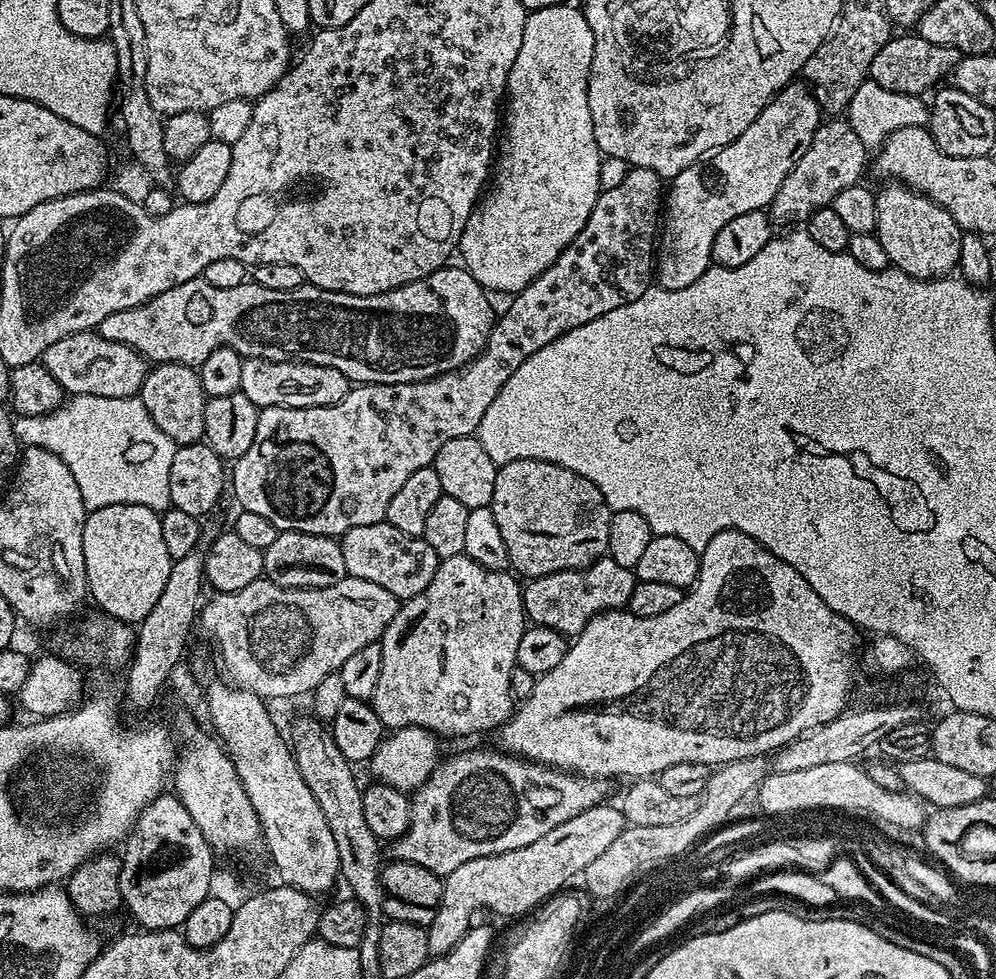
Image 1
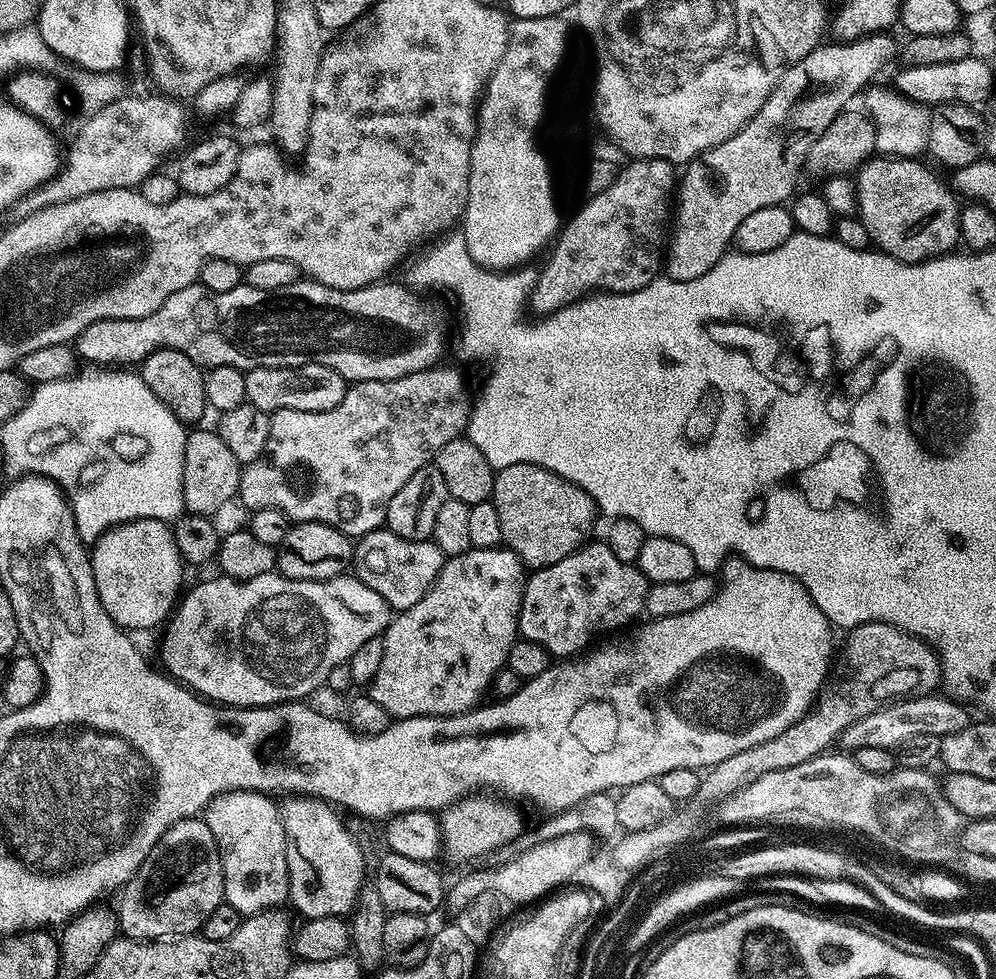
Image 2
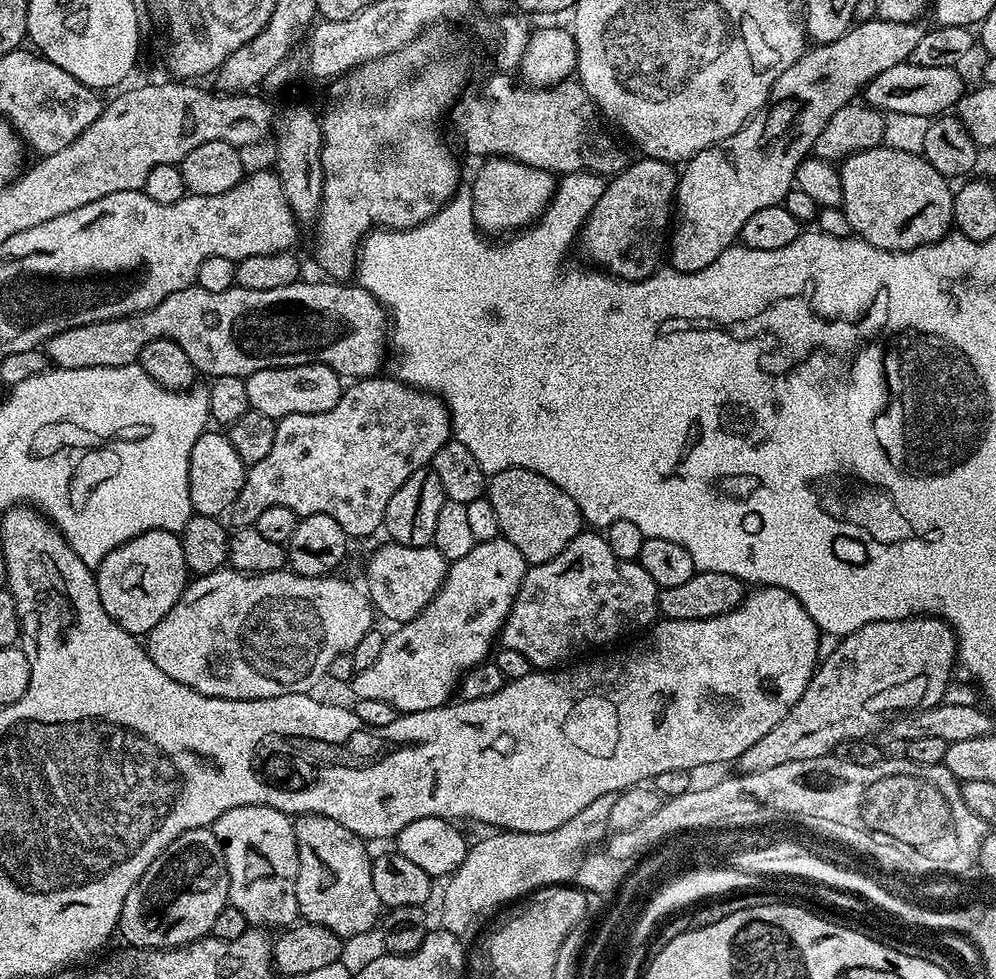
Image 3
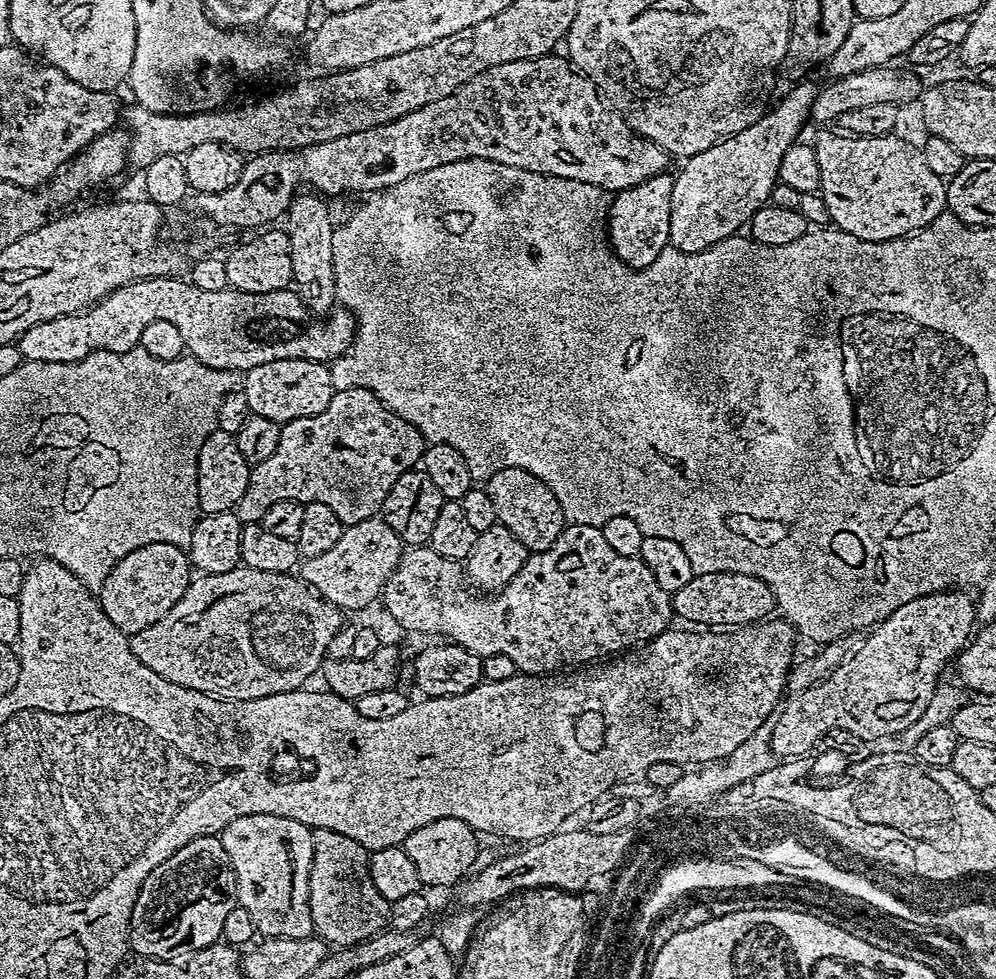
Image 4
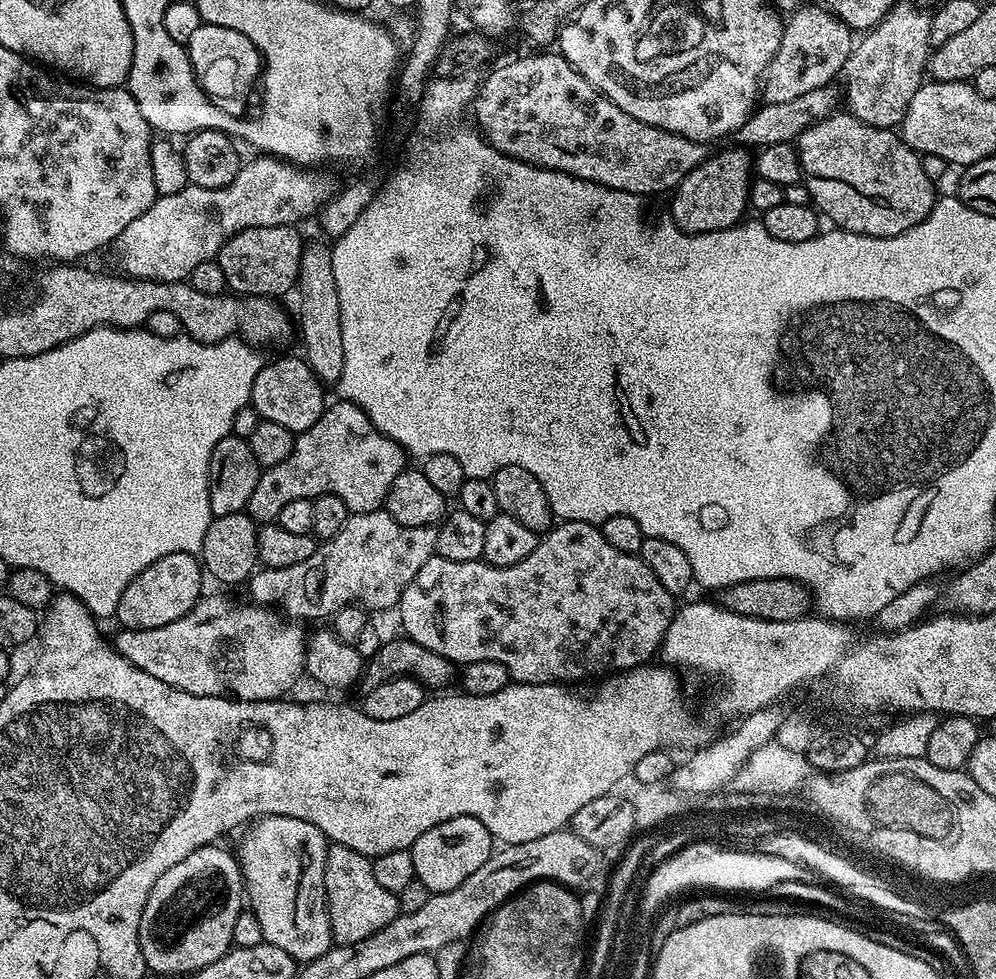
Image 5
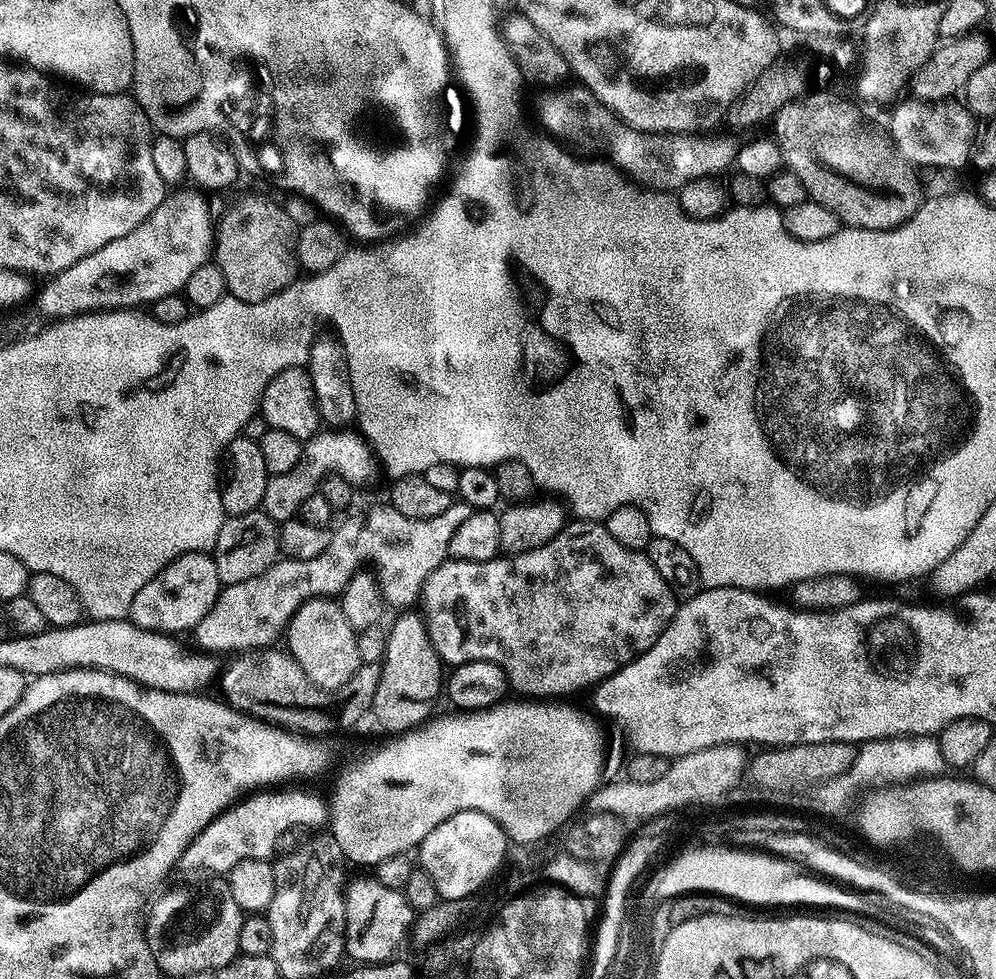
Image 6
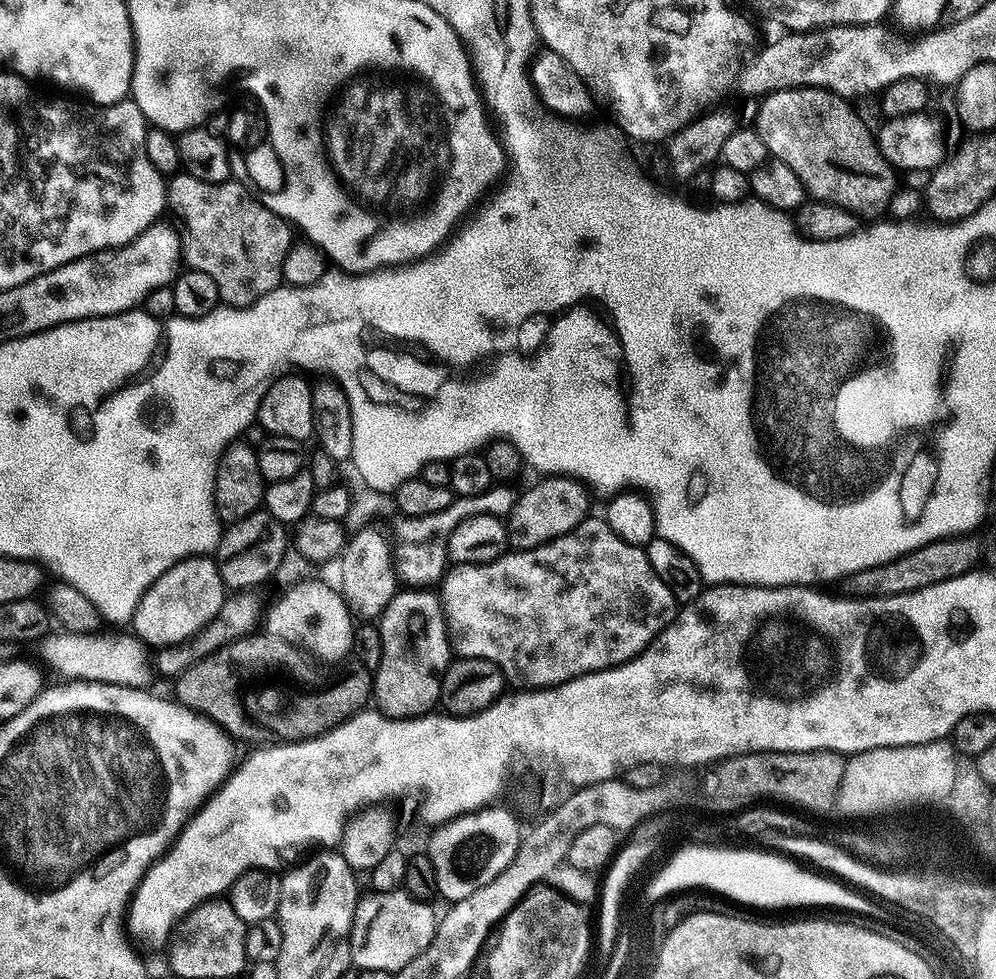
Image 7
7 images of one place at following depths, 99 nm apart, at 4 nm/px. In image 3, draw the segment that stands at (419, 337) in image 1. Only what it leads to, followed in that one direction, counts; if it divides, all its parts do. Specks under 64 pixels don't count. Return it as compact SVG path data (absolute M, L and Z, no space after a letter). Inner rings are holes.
M297 282L290 286L278 286L278 290L246 290L245 288L233 286L230 290L222 290L222 294L210 294L210 290L202 290L195 286L186 290L178 290L178 294L170 294L165 300L158 302L150 310L137 315L119 316L116 320L103 320L102 322L94 322L93 324L78 326L70 330L62 330L62 334L58 334L48 340L46 345L47 359L57 368L69 368L70 370L126 366L127 364L135 364L139 361L140 355L142 354L142 346L146 346L146 342L154 342L158 338L165 336L167 340L178 342L178 346L182 346L182 350L186 350L186 358L190 358L190 362L196 367L197 373L204 375L205 372L208 378L215 378L217 376L242 376L247 378L247 376L254 374L258 370L289 368L290 366L302 366L303 364L321 364L330 370L334 370L342 378L367 378L377 375L381 371L380 363L384 360L384 348L386 352L386 309L384 305L374 298L374 294L370 294L365 288L359 287L352 282L324 282L328 284L304 283Z

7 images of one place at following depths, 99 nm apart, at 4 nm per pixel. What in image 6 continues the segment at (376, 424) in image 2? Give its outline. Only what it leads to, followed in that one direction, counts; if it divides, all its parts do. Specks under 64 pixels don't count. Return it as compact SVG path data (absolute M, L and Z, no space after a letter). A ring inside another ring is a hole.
M321 430L304 444L304 453L294 470L286 470L286 474L269 476L262 510L270 519L283 522L293 519L299 513L302 502L310 498L320 486L325 476L340 476L353 486L364 484L378 472L378 461L372 451L371 444L359 431L353 430Z

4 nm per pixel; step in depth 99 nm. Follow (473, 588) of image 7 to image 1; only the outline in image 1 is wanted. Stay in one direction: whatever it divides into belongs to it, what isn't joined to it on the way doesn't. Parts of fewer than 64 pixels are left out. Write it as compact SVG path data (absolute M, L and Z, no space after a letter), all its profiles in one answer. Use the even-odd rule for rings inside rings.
M387 522L354 526L339 537L339 542L348 575L390 590L390 594L394 594L401 602L422 594L422 590L430 586L430 578L434 570L438 570L441 561L424 539L402 534L402 530ZM605 554L585 568L531 577L522 588L524 615L537 628L558 630L558 634L575 638L598 614L623 609L630 594L634 594L636 582L633 569L618 566Z

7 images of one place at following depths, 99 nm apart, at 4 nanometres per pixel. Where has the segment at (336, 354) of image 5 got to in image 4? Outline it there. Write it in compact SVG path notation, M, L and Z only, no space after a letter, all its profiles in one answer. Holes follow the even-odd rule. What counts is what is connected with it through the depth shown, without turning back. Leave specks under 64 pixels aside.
M312 190L301 191L292 199L286 213L286 231L290 238L290 263L294 266L294 290L314 314L327 314L337 307L336 247L329 201Z

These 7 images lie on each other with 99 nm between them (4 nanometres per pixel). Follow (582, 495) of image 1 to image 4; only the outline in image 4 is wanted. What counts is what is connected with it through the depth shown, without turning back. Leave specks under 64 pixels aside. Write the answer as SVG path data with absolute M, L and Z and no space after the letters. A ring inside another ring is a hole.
M507 468L495 472L487 480L486 487L490 502L494 502L496 522L506 526L506 530L510 530L510 534L514 534L514 538L518 538L518 542L522 542L529 553L541 552L554 546L558 534L562 534L566 526L566 521L562 506L558 506L558 498L554 498L550 486L546 486L542 478L534 478L534 474L521 468Z

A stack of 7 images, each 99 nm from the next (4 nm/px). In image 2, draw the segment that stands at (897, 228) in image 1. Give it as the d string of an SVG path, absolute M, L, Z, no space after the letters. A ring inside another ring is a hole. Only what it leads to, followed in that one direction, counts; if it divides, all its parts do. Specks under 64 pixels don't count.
M881 155L873 158L859 169L856 181L856 207L858 217L869 231L871 243L887 256L907 264L921 264L924 260L934 260L953 251L955 244L961 243L960 209L956 204L958 196L947 183L944 184L924 164L916 158L893 158Z

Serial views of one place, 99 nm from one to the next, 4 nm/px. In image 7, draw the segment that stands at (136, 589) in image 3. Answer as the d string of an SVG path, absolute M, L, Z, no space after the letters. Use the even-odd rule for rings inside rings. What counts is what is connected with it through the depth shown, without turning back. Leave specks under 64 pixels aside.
M211 555L189 556L162 574L142 594L130 621L131 631L153 649L180 644L215 618L226 599L226 589Z

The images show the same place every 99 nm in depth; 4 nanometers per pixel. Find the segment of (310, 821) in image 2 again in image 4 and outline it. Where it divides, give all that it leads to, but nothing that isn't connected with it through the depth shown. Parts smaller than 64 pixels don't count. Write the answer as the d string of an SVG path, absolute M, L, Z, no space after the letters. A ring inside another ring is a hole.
M325 828L312 829L312 841L314 842L314 862L310 866L310 918L315 935L332 948L345 948L370 939L387 929L390 902L382 898L382 894L378 894L378 889L370 879L368 849L354 842L354 838L346 838L346 834L338 834L338 830Z

